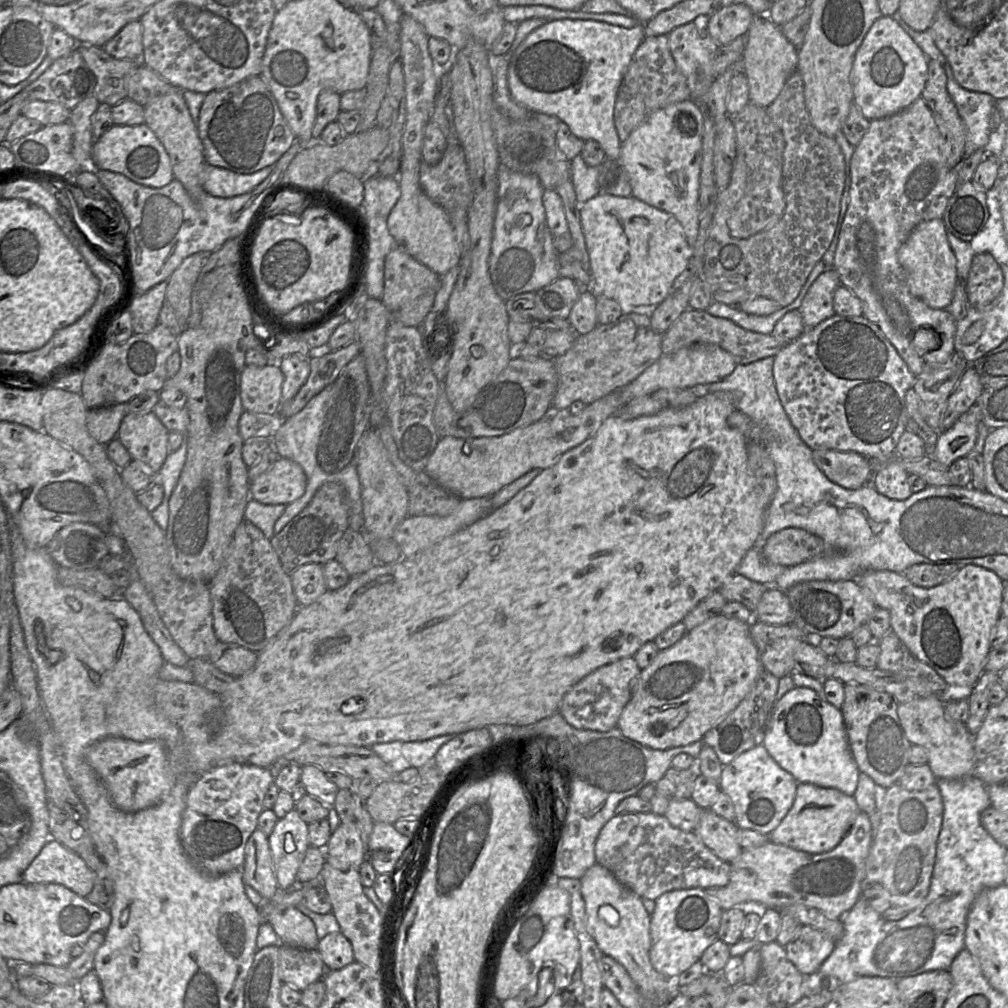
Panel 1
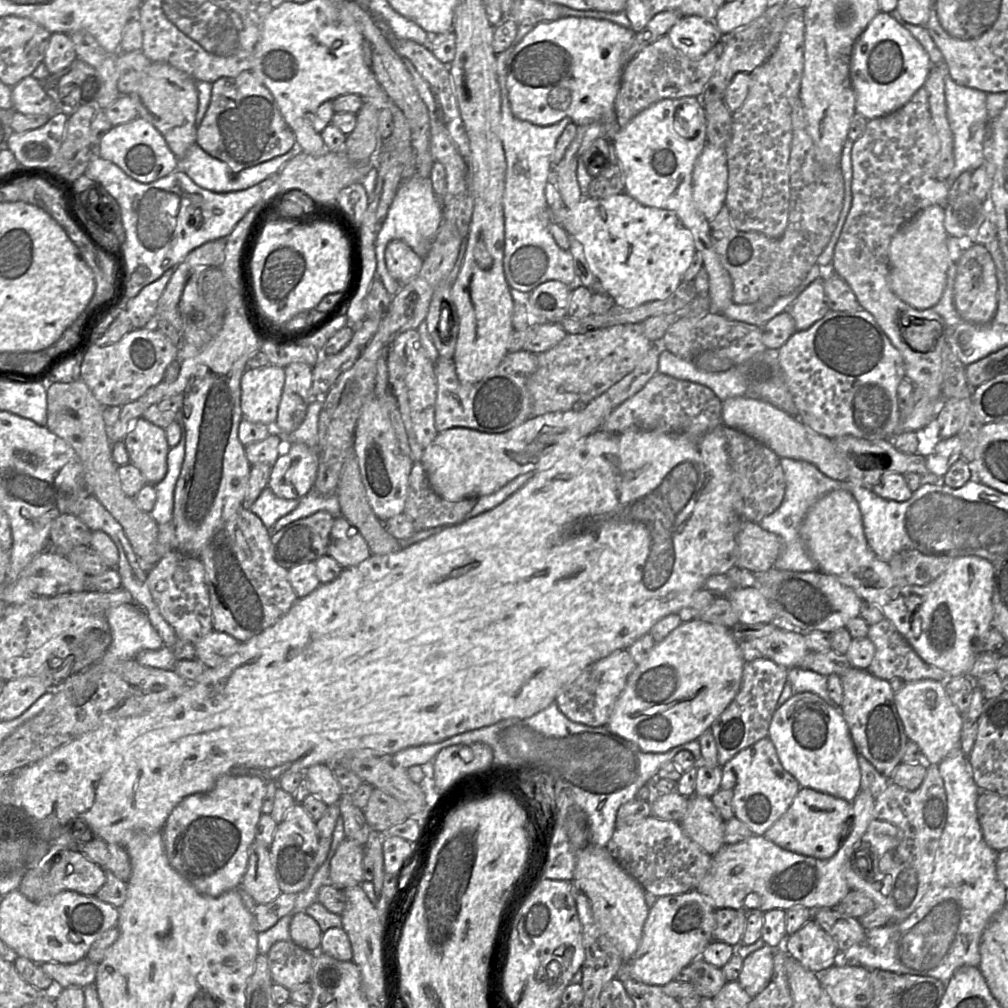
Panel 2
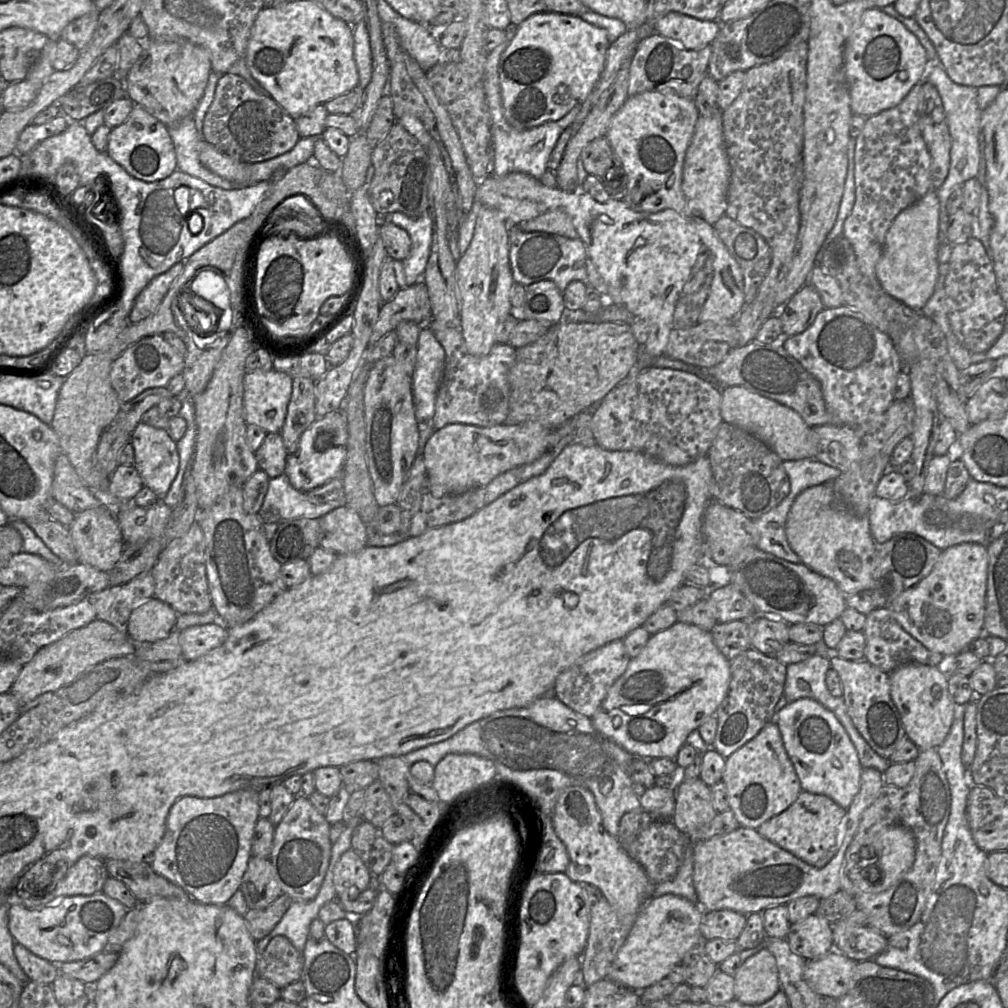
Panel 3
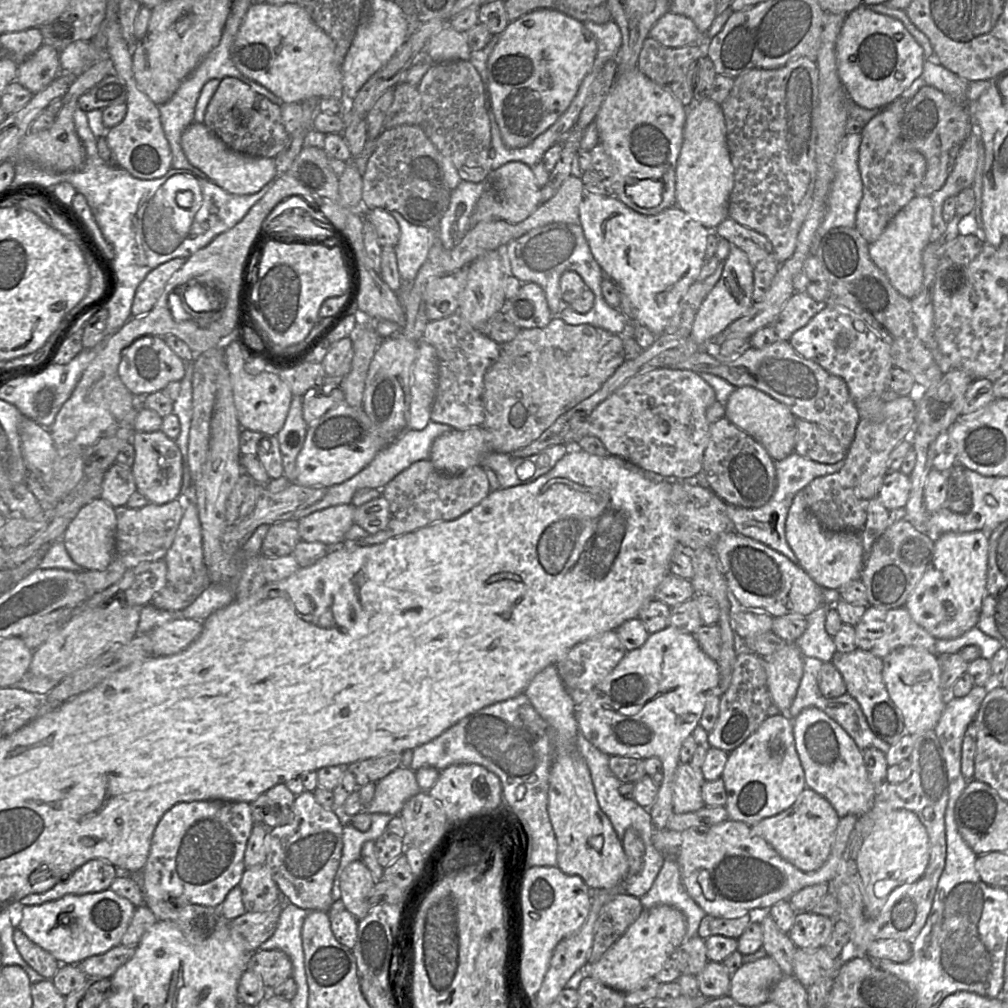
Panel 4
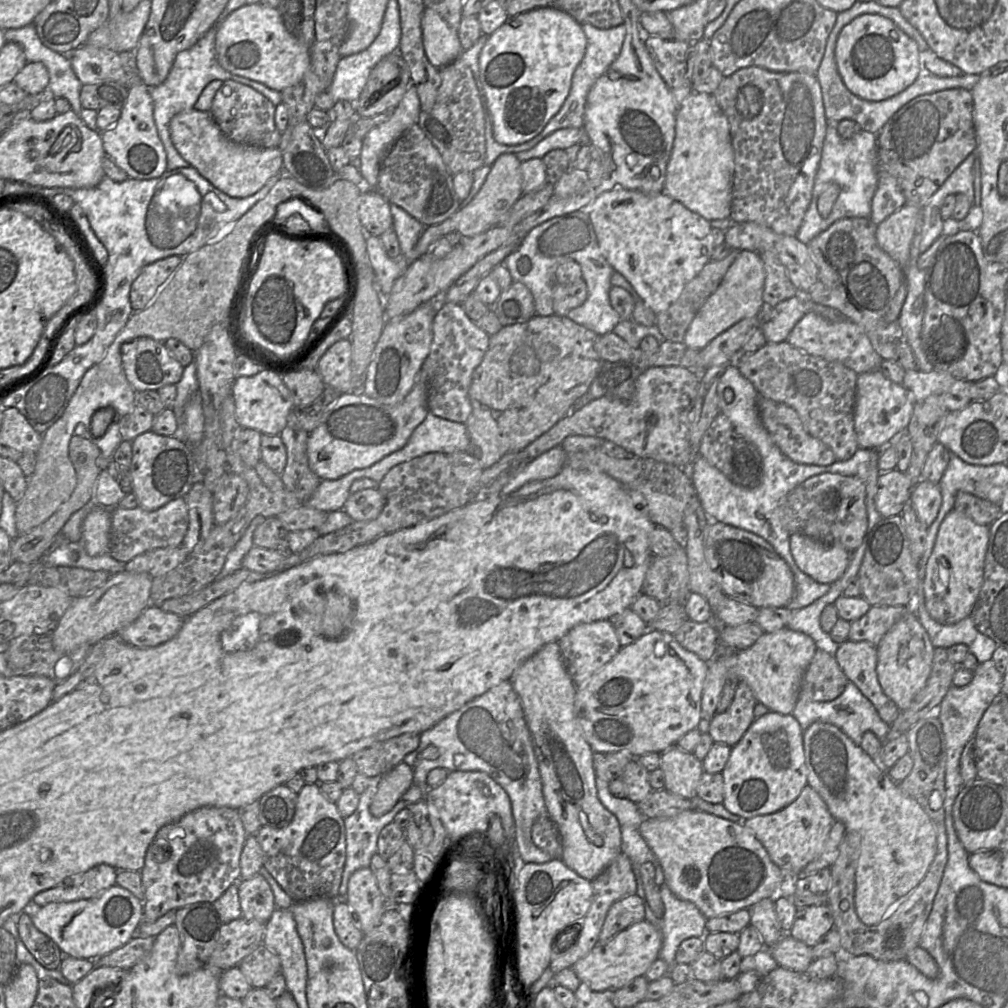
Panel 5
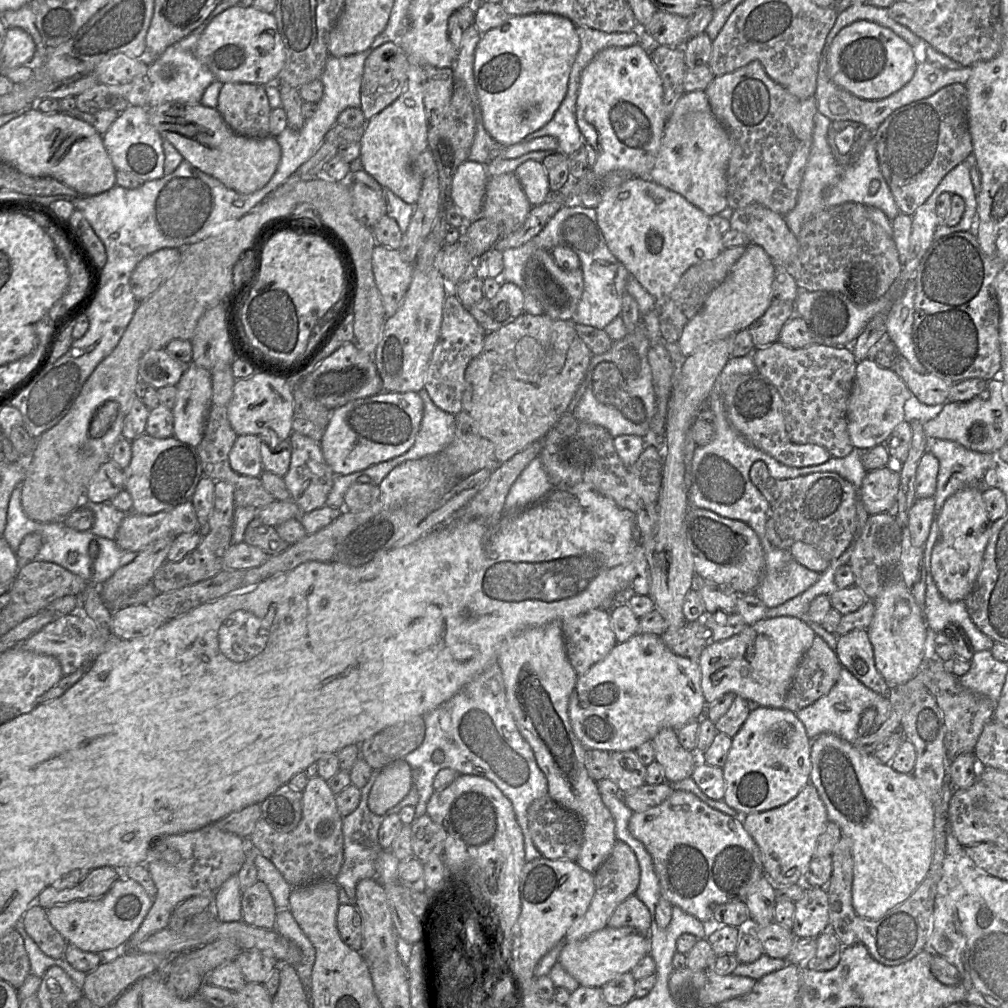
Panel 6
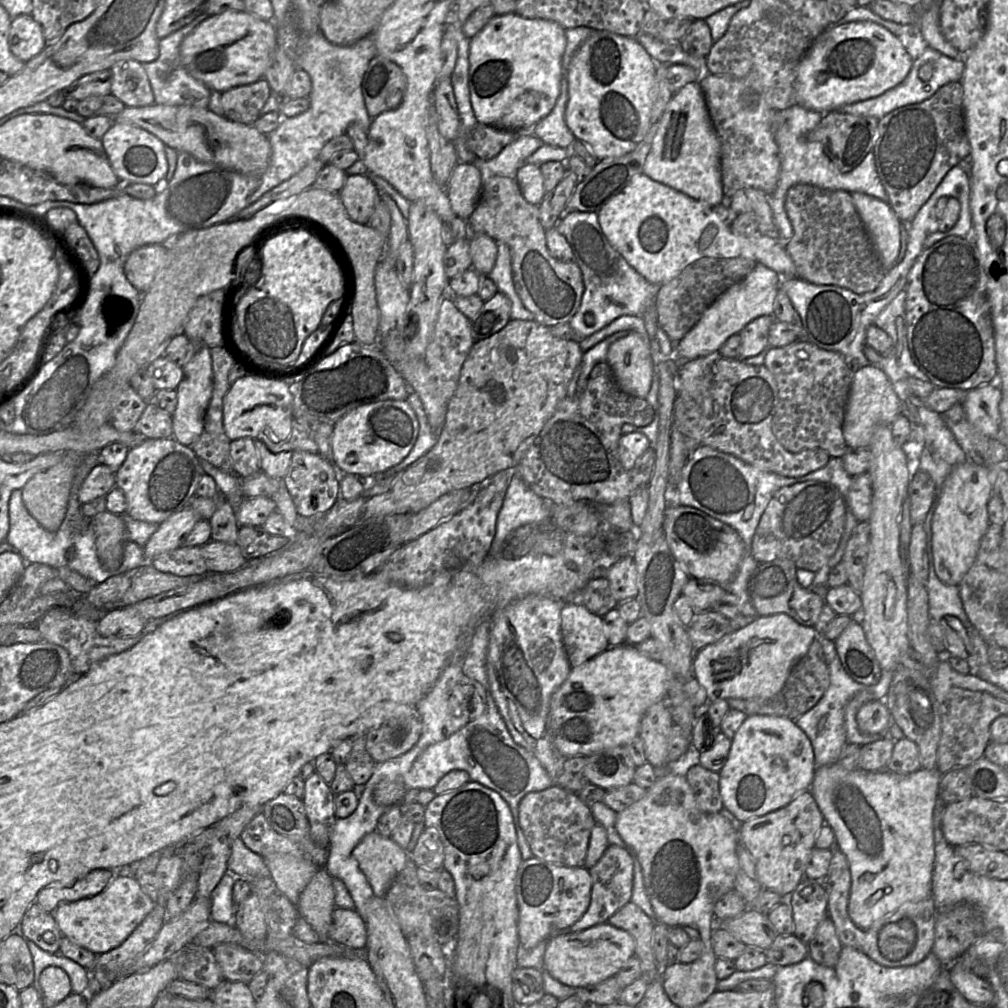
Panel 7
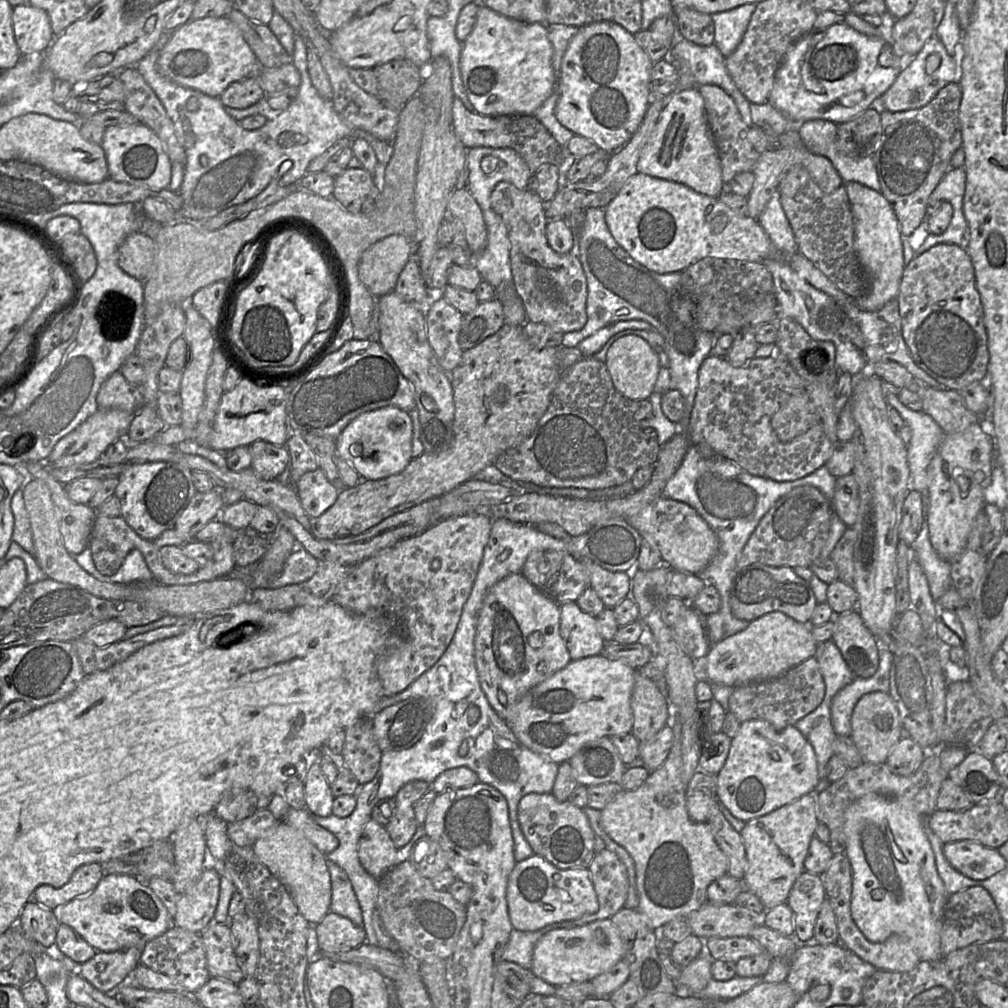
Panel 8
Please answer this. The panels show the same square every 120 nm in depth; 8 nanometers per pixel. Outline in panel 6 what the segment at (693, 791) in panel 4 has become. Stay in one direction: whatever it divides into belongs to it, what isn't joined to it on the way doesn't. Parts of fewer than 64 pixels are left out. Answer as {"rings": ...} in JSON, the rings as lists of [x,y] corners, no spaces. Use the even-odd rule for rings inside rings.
{"rings":[[[663,728],[651,740],[651,744],[655,760],[663,769],[665,782],[678,782],[692,776],[696,766],[694,757],[680,744],[676,729]]]}

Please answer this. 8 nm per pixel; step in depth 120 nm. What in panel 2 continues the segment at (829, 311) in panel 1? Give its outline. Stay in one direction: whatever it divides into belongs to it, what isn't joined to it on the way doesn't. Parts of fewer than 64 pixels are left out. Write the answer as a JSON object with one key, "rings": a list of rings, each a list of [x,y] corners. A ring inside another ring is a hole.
{"rings":[[[820,276],[796,297],[788,310],[797,331],[808,329],[830,310],[824,293],[824,277]]]}

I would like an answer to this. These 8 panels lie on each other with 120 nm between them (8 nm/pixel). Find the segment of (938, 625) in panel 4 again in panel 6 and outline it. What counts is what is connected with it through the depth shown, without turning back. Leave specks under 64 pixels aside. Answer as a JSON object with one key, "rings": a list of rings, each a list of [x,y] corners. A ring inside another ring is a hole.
{"rings":[[[961,490],[945,501],[937,520],[938,535],[931,554],[931,574],[944,599],[964,601],[971,593],[982,566],[991,525],[981,490]]]}

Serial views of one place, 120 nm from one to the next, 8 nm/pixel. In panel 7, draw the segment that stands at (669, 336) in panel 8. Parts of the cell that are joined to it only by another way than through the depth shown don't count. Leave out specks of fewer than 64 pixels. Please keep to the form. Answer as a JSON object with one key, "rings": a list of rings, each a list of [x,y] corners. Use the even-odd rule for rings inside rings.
{"rings":[[[565,212],[555,227],[569,242],[583,275],[585,289],[581,305],[569,322],[579,339],[591,336],[620,316],[642,316],[654,306],[660,286],[649,283],[611,246],[599,224],[598,213]],[[587,313],[595,317],[592,326],[585,323]]]}

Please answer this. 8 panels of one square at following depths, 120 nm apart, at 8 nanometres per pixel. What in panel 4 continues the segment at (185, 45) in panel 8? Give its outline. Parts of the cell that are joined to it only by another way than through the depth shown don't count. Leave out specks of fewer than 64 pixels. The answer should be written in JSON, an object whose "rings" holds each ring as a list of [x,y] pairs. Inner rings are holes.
{"rings":[[[253,2],[236,35],[232,60],[243,75],[271,91],[283,103],[344,96],[342,66],[336,64],[334,41],[303,7],[293,2],[281,6]]]}

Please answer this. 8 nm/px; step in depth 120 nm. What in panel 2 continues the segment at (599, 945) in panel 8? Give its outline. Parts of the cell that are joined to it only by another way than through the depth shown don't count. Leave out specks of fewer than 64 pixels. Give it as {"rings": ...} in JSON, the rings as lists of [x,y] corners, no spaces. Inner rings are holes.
{"rings":[[[695,889],[681,894],[657,897],[656,902],[649,909],[642,930],[642,938],[635,954],[629,961],[624,961],[629,968],[629,976],[638,982],[661,987],[674,980],[680,970],[693,960],[700,958],[704,948],[713,941],[714,911],[715,908],[708,899]]]}

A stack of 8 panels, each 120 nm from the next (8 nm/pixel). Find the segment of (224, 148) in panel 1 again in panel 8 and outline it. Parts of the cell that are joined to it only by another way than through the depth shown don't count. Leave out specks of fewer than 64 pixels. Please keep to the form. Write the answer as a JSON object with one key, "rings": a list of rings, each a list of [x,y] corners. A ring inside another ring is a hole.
{"rings":[[[255,76],[231,83],[219,96],[221,103],[229,108],[246,109],[262,102],[267,95]]]}

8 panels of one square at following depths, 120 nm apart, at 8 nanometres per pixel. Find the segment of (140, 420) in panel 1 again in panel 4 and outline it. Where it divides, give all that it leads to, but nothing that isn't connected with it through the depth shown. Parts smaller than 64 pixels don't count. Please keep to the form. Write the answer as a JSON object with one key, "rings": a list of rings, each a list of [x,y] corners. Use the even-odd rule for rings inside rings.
{"rings":[[[159,430],[156,432],[134,432],[131,443],[135,450],[131,469],[137,491],[144,495],[149,503],[157,505],[181,499],[184,494],[182,454],[175,440],[170,439]]]}

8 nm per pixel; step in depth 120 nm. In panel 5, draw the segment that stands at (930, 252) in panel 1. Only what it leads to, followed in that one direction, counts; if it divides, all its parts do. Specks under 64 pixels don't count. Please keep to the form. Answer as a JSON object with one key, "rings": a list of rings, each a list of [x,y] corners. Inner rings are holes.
{"rings":[[[904,205],[877,225],[879,246],[904,269],[909,260],[911,245],[921,222],[921,209]]]}

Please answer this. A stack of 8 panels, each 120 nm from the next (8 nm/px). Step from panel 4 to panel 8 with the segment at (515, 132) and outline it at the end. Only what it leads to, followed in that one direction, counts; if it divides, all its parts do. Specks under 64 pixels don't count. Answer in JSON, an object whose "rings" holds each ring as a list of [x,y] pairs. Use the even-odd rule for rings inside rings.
{"rings":[[[480,5],[474,28],[462,42],[460,56],[463,85],[474,111],[484,116],[534,115],[553,92],[553,47],[548,39],[547,26],[512,19]]]}

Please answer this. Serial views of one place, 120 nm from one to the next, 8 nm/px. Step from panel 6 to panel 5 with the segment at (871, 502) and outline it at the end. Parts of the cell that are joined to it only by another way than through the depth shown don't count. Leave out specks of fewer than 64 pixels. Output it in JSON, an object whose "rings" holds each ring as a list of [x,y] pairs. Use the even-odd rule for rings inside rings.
{"rings":[[[898,469],[880,472],[877,486],[874,502],[881,516],[901,515],[910,501],[914,488],[908,476]]]}

